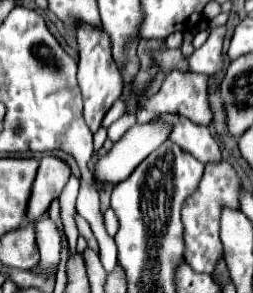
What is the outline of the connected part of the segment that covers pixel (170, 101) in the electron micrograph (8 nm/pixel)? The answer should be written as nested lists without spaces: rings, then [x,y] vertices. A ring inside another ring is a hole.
[[[172,71],[160,91],[156,95],[152,95],[148,101],[138,103],[136,105],[136,115],[138,115],[138,123],[148,123],[154,115],[158,117],[162,113],[178,113],[188,117],[192,123],[196,125],[210,125],[212,123],[212,109],[210,109],[210,101],[208,101],[208,77],[200,75],[200,73],[182,73],[182,71]]]

